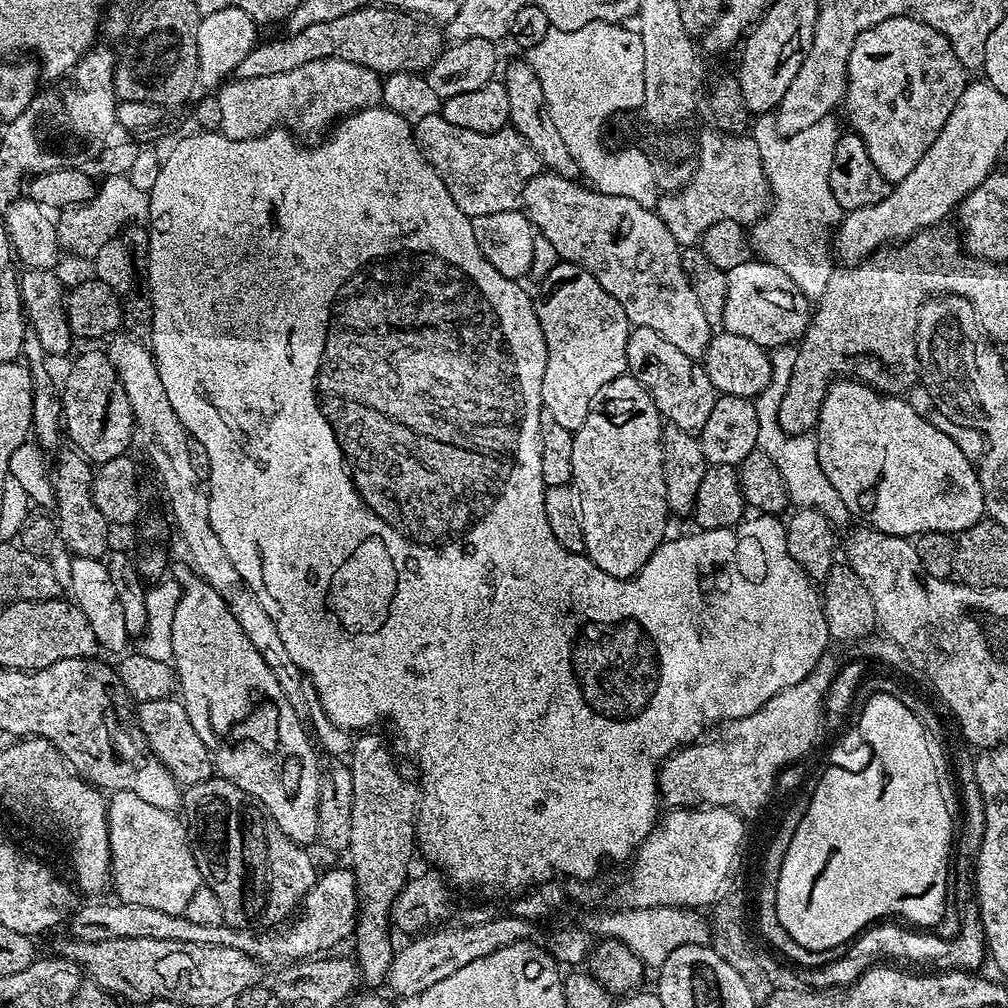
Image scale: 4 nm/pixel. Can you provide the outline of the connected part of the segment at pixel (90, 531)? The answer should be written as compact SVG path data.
M61 451L55 457L55 459L57 458L56 464L54 460L52 488L56 492L54 519L58 525L58 536L62 544L65 544L72 551L70 553L73 557L100 558L110 548L108 545L110 525L106 522L106 518L102 518L102 514L98 514L98 506L94 506L94 498L92 497L94 468L87 457L81 455L80 452L69 451Z

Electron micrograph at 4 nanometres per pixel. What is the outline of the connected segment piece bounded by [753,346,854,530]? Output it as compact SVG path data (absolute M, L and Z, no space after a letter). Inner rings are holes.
M792 346L773 348L770 355L772 377L768 379L766 388L753 401L755 413L758 414L757 449L766 452L766 455L776 464L788 492L789 501L795 507L818 509L833 524L834 528L849 529L851 527L849 524L853 523L854 517L842 498L839 497L838 490L831 485L826 472L822 470L817 456L816 438L810 434L789 436L780 424L782 397L786 392L786 387L790 386L790 374L794 374L796 348Z

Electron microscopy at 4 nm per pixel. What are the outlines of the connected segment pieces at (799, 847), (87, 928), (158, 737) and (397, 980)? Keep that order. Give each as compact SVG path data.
M934 750L877 751L876 761L868 769L862 770L860 776L852 776L848 771L836 770L831 766L825 767L824 776L821 775L816 781L820 788L819 794L810 798L810 810L799 817L798 825L793 827L791 836L787 837L788 849L782 862L782 874L778 874L778 922L786 926L786 934L790 934L790 938L794 938L798 946L806 946L806 950L811 952L839 948L885 918L899 918L924 930L935 929L941 923L944 903L950 889L950 853L954 848L954 824L952 828L952 812L944 801L943 790L940 789L940 776L936 773L935 758Z
M347 867L332 868L325 876L323 873L317 879L316 885L304 895L304 903L300 905L298 915L291 923L276 931L261 932L230 928L225 923L218 926L198 926L197 923L190 922L183 914L175 916L166 914L163 910L154 910L151 906L115 903L88 904L85 908L83 905L71 917L71 935L82 940L160 938L173 939L177 942L213 943L214 946L228 946L235 950L242 950L261 962L268 962L268 960L299 962L307 958L319 957L335 949L332 948L335 944L342 943L347 936L349 939L355 933L358 889L356 876L351 870Z
M179 699L141 700L137 708L134 712L134 720L145 735L150 751L164 763L166 770L173 775L179 785L187 786L213 779L214 765L210 750L206 742L198 738L198 730L194 730L194 726L190 723L190 714L186 714L183 703Z
M496 914L490 922L455 927L446 932L432 930L427 934L409 939L412 941L392 957L392 965L386 981L387 987L392 987L400 996L419 997L420 993L434 986L434 982L442 982L442 978L450 978L450 974L462 970L462 966L470 966L470 962L478 958L486 958L486 954L494 954L494 950L502 950L502 946L532 940L537 925L521 916Z

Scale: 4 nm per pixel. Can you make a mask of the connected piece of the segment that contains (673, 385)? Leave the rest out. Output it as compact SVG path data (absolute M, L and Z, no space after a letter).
M633 327L626 342L627 371L650 394L654 406L667 423L684 432L698 434L710 418L717 398L716 387L710 382L703 363L690 354L682 354L674 342L666 342L662 334L654 334L649 328Z

